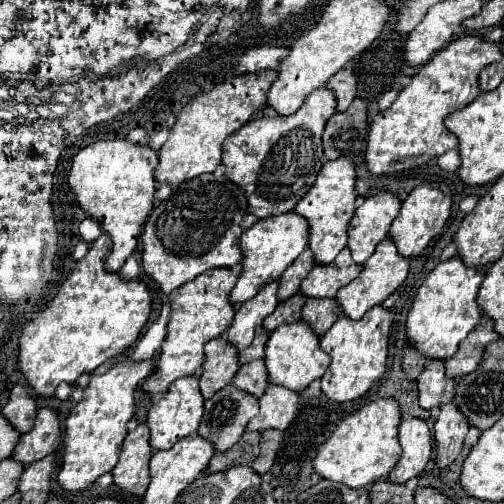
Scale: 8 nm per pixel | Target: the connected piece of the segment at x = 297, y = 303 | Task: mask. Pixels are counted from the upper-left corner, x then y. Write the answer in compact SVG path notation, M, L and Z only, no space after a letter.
M297 292L295 296L279 302L277 308L275 308L275 312L269 314L269 316L263 320L263 326L271 332L271 330L275 330L275 328L281 326L281 324L297 322L297 320L301 318L301 308L303 308L305 300L307 300L307 296L301 296L301 292Z

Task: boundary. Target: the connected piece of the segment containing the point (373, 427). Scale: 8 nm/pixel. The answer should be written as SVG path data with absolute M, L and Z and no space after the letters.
M379 398L341 420L329 440L325 440L315 456L315 472L327 480L347 484L351 488L367 488L381 476L389 474L399 462L399 424L401 412L395 398Z

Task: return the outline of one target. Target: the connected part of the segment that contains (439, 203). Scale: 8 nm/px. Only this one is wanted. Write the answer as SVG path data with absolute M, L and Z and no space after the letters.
M419 184L417 188L411 190L407 200L401 206L399 216L391 224L391 240L395 242L397 250L403 256L417 256L421 254L429 242L445 228L449 216L451 216L451 204L453 204L453 194L445 194L441 188L431 186L431 184Z

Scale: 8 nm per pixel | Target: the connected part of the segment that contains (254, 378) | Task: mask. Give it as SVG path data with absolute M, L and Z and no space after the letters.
M263 358L251 362L251 364L243 364L237 372L237 376L233 378L233 382L237 388L251 392L253 396L263 396L269 380L267 380L267 366L263 364Z

